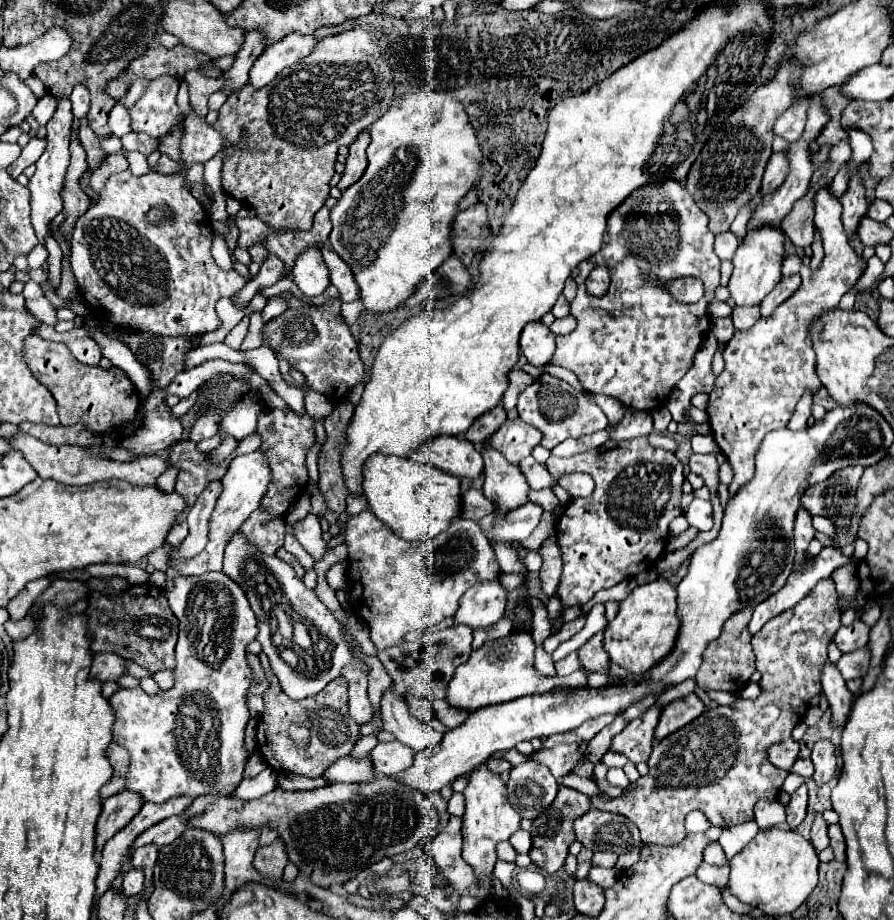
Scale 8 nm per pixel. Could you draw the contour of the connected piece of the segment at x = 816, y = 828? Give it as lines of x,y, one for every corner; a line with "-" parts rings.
816,815
814,817
814,823
812,823
812,845
814,849
820,853
822,849
828,847
828,823
822,819
822,815

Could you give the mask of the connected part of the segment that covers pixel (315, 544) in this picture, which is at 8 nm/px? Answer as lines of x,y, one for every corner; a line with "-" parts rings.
308,515
292,527
286,523
286,533
292,533
314,559
320,559
326,553
326,541
322,539
320,521
316,515

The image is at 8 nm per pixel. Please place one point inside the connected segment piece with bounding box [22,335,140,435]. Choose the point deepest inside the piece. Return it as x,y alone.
100,398

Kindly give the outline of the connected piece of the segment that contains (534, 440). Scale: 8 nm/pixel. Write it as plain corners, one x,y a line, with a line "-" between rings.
520,419
502,423
502,427
490,437
490,445
512,463
520,463
522,459
526,459
540,441
542,433
536,427
522,423

